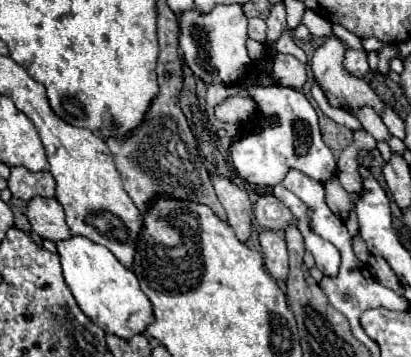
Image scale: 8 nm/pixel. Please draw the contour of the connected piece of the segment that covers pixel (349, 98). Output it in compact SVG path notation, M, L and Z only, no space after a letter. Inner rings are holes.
M332 36L328 38L312 56L312 74L316 78L316 82L320 84L324 96L328 98L330 106L334 108L350 108L350 110L358 110L362 106L370 106L376 110L376 114L382 116L384 112L384 102L374 94L374 90L362 80L362 78L356 78L356 76L348 76L348 72L344 72L344 66L342 66L342 60L344 60L344 52L346 52L346 44Z

